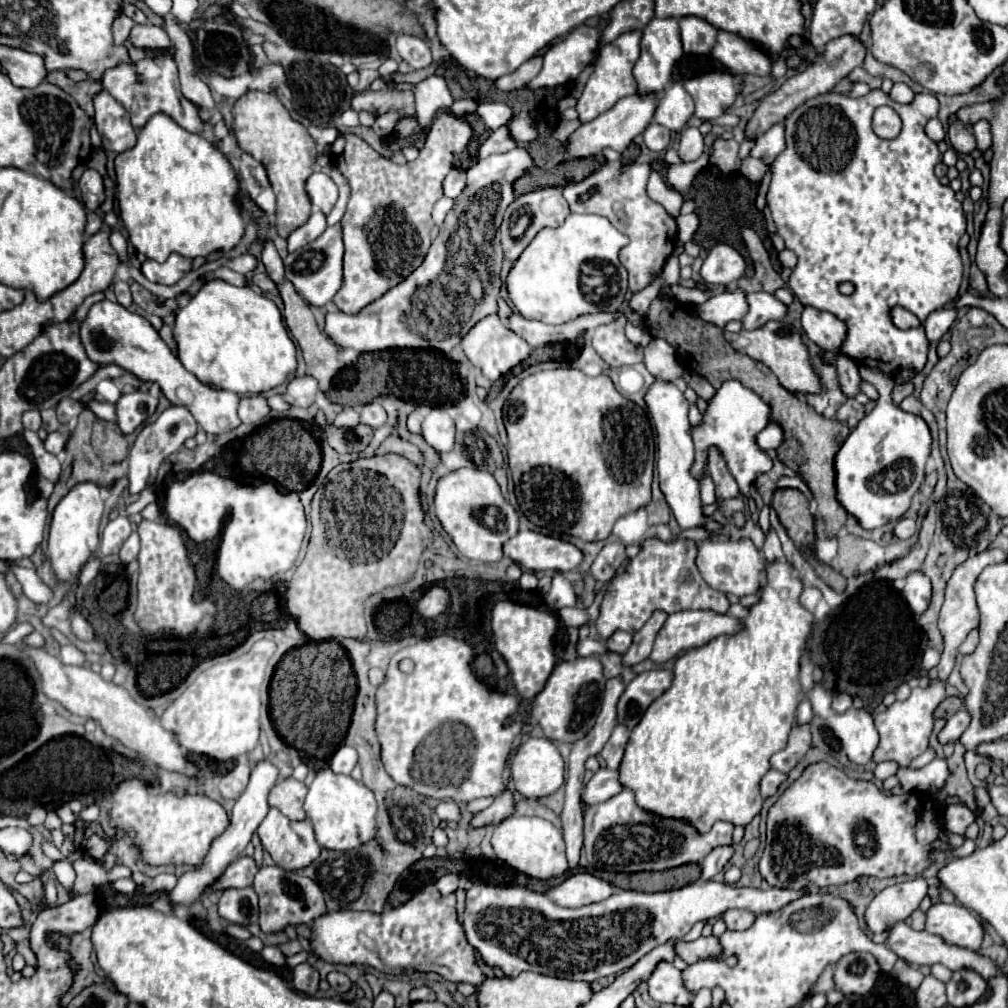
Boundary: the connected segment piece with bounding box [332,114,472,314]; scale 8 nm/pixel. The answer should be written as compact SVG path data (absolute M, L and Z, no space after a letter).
M442 114L430 126L418 160L404 166L388 162L354 134L340 134L336 138L332 160L352 186L352 196L342 218L346 246L344 286L334 296L334 304L342 312L358 314L422 264L432 242L432 206L444 194L442 184L452 170L452 156L466 148L470 136L472 128L466 120Z

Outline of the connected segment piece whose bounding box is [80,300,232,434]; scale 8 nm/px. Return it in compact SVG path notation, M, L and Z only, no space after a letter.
M102 300L90 308L88 318L82 322L80 338L90 360L98 364L118 364L140 380L158 382L164 396L172 404L188 408L208 434L224 434L232 430L232 392L212 388L188 372L146 318L126 310L118 302Z

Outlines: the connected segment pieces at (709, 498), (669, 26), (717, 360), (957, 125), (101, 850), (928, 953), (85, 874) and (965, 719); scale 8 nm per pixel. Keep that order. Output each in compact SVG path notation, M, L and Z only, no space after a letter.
M706 476L702 482L702 494L700 494L700 502L702 502L702 506L708 506L708 504L712 504L714 500L716 500L716 496L714 496L714 482L712 482L712 478L710 476Z
M654 18L644 30L642 30L642 44L640 44L640 58L634 64L634 78L638 82L638 94L660 94L670 76L674 64L682 56L682 42L678 32L678 20L674 18Z
M656 298L650 306L650 312L644 318L646 332L654 338L664 338L678 354L682 364L690 372L698 372L704 376L714 388L722 384L724 380L736 378L740 380L746 388L754 390L766 404L772 408L772 420L778 422L784 428L784 442L778 448L778 458L792 470L796 470L808 488L814 494L814 500L818 502L818 512L816 512L816 536L818 538L834 538L840 528L844 528L848 520L848 512L844 506L836 500L836 482L834 482L834 456L844 444L844 440L850 434L850 428L844 422L836 422L830 418L824 418L818 414L812 406L806 402L800 402L792 392L780 386L778 378L772 374L768 366L762 362L752 360L750 356L744 356L736 352L724 338L724 332L716 324L706 324L702 318L698 318L694 312L682 310L676 306L676 300L664 300Z
M956 120L950 124L950 142L958 152L972 152L974 150L974 130L972 124Z
M92 834L90 838L86 838L84 846L86 846L86 850L92 854L92 858L102 860L102 856L106 854L106 850L108 850L108 846L110 846L110 840L108 840L108 838L100 838L98 834Z
M896 922L896 924L888 926L888 938L886 938L884 944L886 944L886 948L892 950L896 956L900 956L900 958L904 958L906 962L916 964L916 966L922 966L922 964L932 966L932 964L940 962L940 964L944 964L944 966L950 968L950 970L954 970L954 968L974 968L976 972L982 972L982 976L984 976L986 980L988 980L990 976L996 976L996 974L998 974L996 962L990 960L988 956L980 956L980 954L976 954L976 952L972 952L972 950L966 950L966 948L954 948L954 946L950 946L950 944L942 944L942 940L938 940L938 936L930 936L926 930L916 932L916 930L912 930L912 928L910 928L908 924L904 924L904 922Z
M84 858L74 860L72 866L76 870L74 890L78 894L90 894L98 886L108 884L108 882L118 880L118 878L132 878L132 870L126 866L114 866L112 870L106 870L102 864L98 864L94 860L84 860Z
M960 708L952 718L946 720L946 726L944 726L942 732L938 734L940 742L942 742L942 744L946 744L946 742L956 742L956 740L962 736L962 732L968 728L968 724L970 724L970 714L968 714L966 708Z

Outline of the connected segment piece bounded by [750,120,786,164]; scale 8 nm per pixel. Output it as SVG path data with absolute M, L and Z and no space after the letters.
M784 120L774 124L770 130L766 130L762 136L756 138L756 146L752 148L750 156L762 160L764 164L772 164L774 158L786 148L784 140Z

